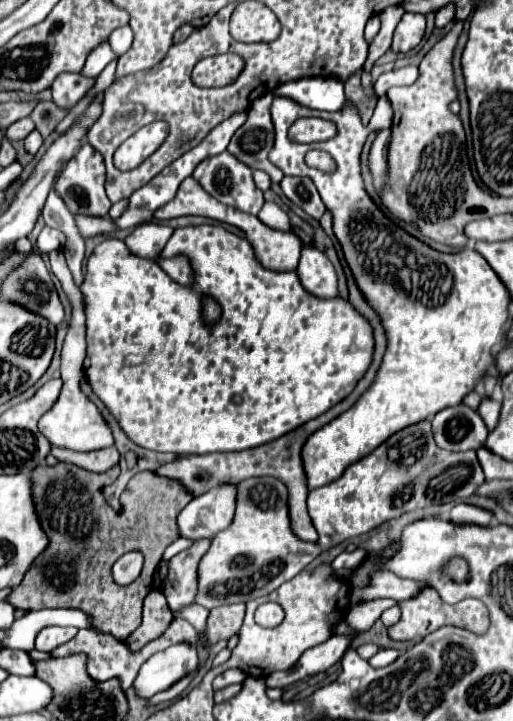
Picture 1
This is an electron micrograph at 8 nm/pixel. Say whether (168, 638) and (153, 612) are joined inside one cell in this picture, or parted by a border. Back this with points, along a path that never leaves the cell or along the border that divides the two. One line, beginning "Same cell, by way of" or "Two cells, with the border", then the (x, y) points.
Two cells, with the border (124, 642), (129, 652), (141, 651), (150, 641), (161, 637), (172, 623)

